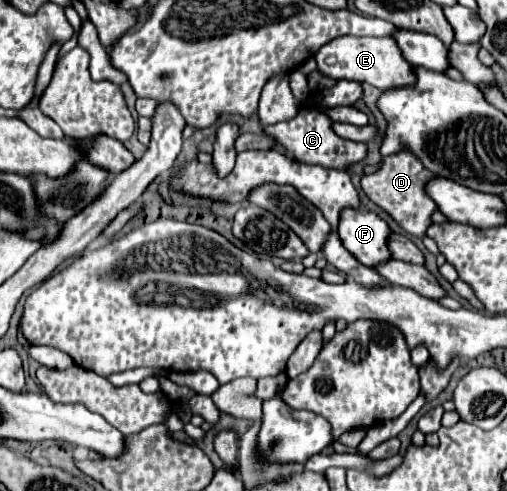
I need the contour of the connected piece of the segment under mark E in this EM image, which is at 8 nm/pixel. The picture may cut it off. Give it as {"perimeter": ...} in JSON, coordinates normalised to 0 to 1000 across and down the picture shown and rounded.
{"perimeter":[[[667,75],[623,108],[623,128],[627,145],[643,157],[730,169],[753,185],[817,177],[821,169],[821,145],[809,128],[801,128],[785,88],[777,88],[777,75]]]}

